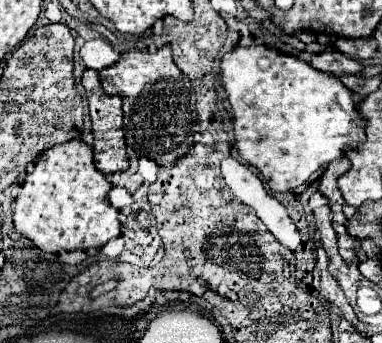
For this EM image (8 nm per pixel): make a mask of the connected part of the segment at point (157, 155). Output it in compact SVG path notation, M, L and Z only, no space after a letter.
M169 45L153 53L127 51L113 67L101 71L99 77L109 95L123 99L125 141L139 157L153 159L157 165L171 165L193 147L199 123L195 109L197 97L189 77L173 63Z

